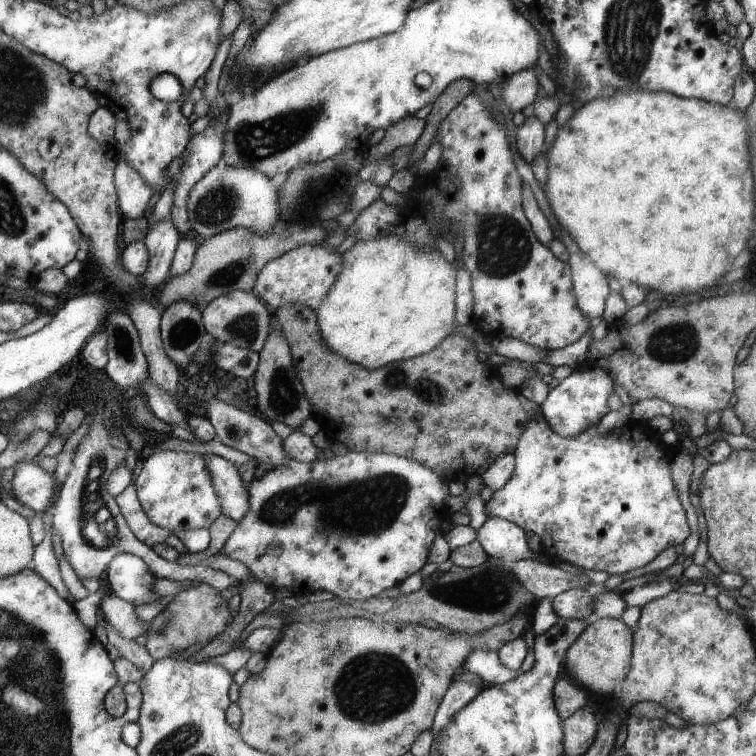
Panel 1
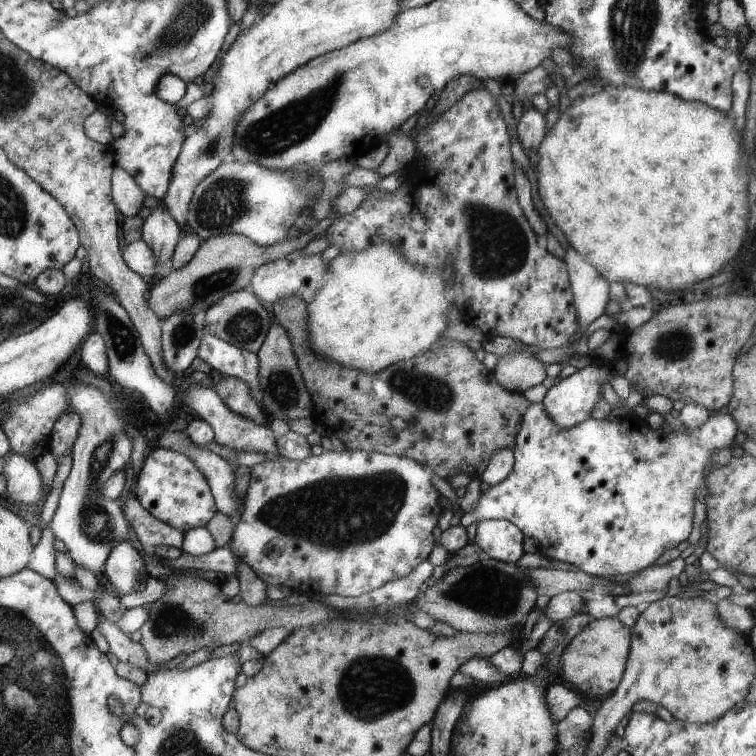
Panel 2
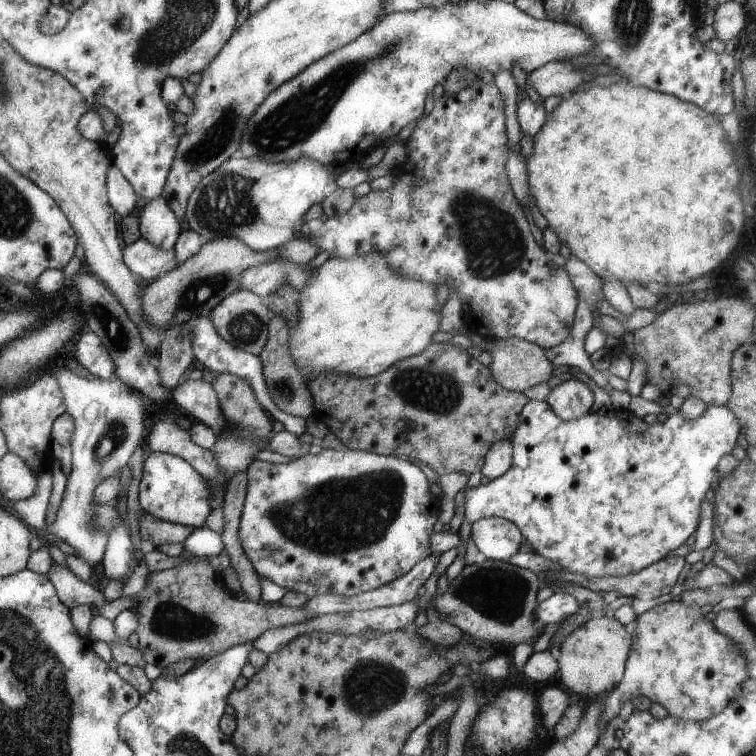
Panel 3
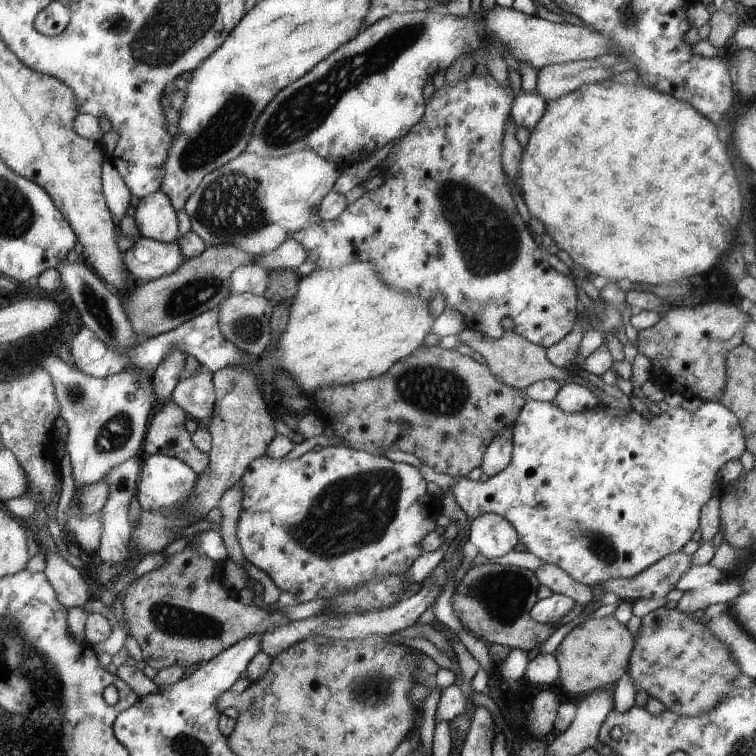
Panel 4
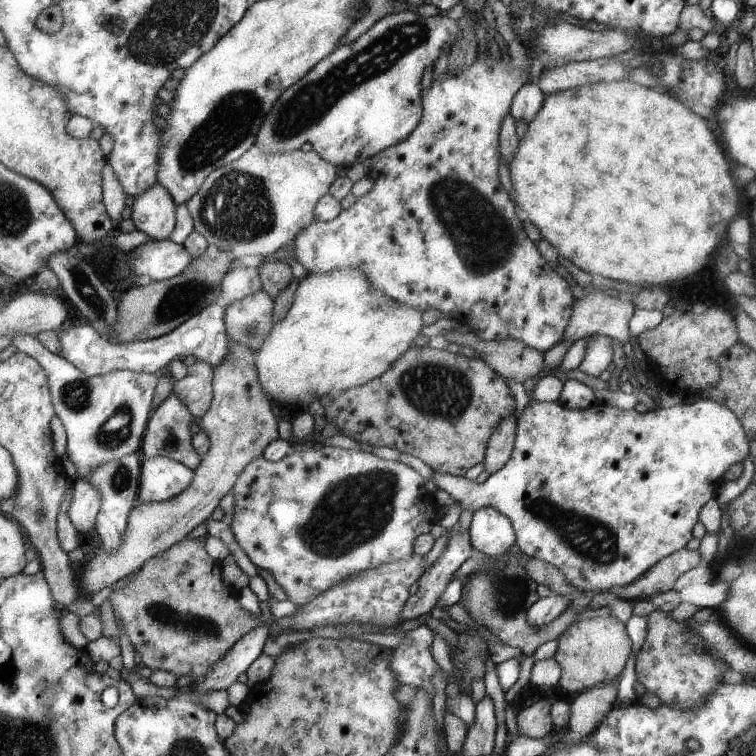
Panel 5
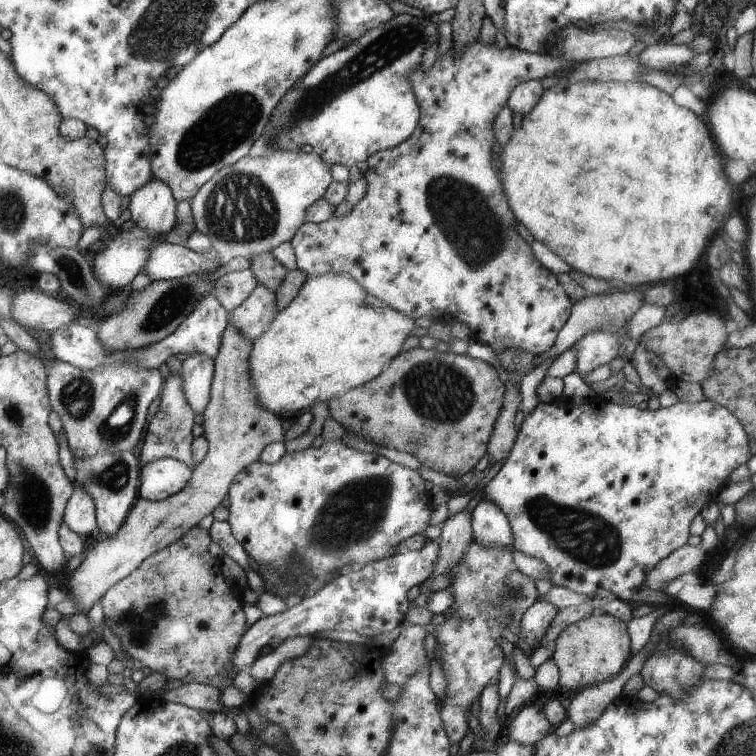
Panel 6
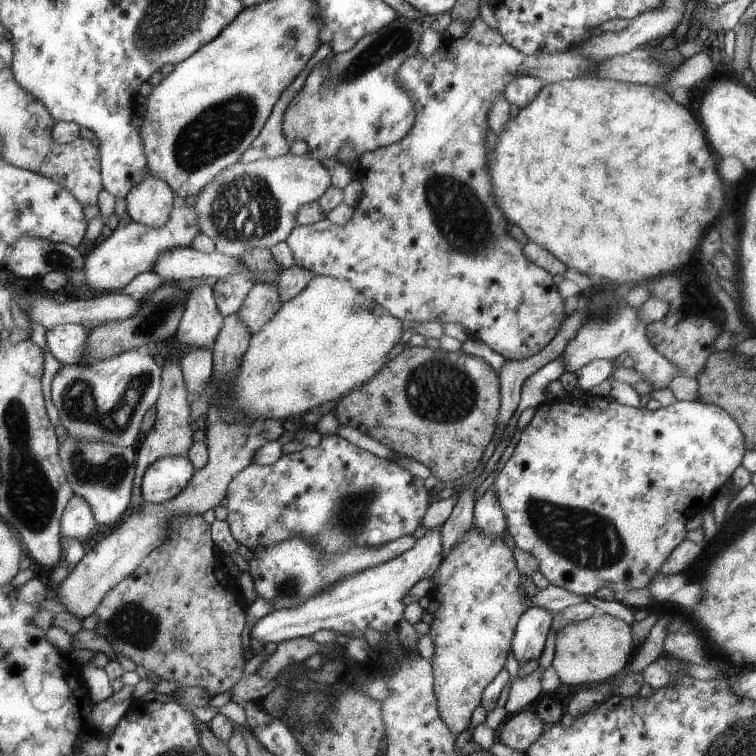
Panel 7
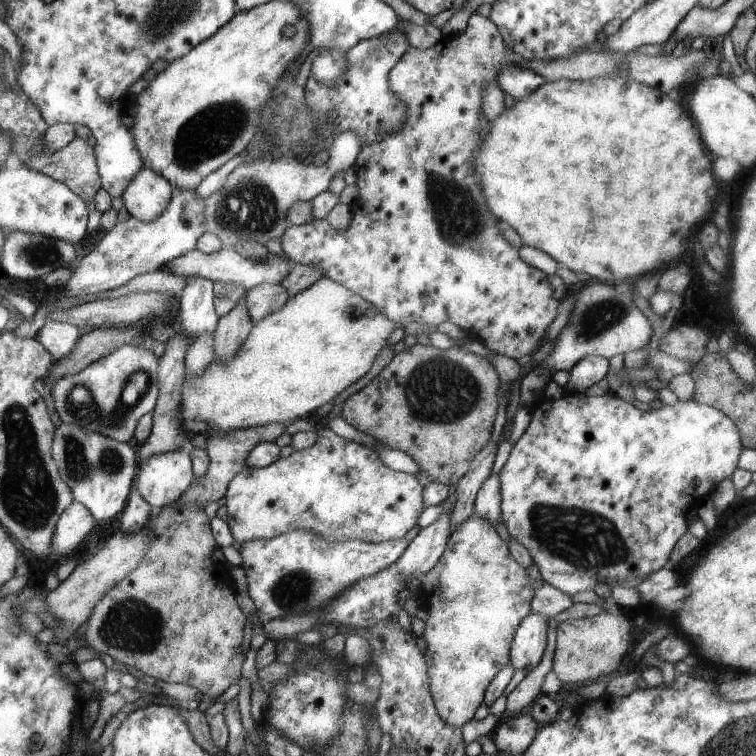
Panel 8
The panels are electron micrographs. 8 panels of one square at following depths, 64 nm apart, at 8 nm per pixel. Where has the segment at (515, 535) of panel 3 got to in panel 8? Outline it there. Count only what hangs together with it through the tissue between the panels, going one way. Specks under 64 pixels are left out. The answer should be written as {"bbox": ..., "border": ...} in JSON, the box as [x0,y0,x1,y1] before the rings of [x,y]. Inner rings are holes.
{"bbox":[474,474,501,527],"border":[[[491,474],[481,483],[475,495],[474,513],[481,520],[495,527],[498,522],[501,522],[500,498],[498,474]]]}

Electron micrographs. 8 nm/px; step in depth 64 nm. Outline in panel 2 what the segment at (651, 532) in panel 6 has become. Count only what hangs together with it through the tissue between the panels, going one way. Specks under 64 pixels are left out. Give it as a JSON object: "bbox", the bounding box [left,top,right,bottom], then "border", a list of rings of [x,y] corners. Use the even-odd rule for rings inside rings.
{"bbox":[459,402,737,577],"border":[[[530,402],[526,412],[523,412],[521,427],[518,435],[515,436],[514,444],[512,445],[512,454],[514,464],[509,475],[501,482],[487,486],[485,492],[479,492],[479,497],[473,510],[461,513],[459,525],[462,528],[468,527],[473,522],[479,522],[484,519],[504,519],[517,526],[523,536],[537,541],[537,549],[541,555],[547,559],[565,562],[575,566],[579,571],[586,575],[596,577],[615,576],[616,574],[629,574],[629,572],[641,571],[645,567],[649,567],[665,550],[676,547],[681,540],[687,538],[687,534],[691,532],[691,510],[693,510],[693,494],[697,488],[703,486],[703,472],[707,462],[714,455],[715,451],[729,447],[737,431],[737,424],[734,417],[730,413],[717,414],[710,416],[708,420],[699,428],[689,430],[683,424],[679,424],[676,418],[668,418],[671,423],[672,434],[664,436],[662,429],[654,430],[646,425],[637,415],[632,414],[621,418],[620,422],[605,422],[605,419],[593,419],[589,417],[587,420],[580,422],[578,425],[571,428],[559,428],[559,424],[555,424],[555,420],[551,420],[551,416],[547,416],[547,412],[543,410],[542,402]]]}

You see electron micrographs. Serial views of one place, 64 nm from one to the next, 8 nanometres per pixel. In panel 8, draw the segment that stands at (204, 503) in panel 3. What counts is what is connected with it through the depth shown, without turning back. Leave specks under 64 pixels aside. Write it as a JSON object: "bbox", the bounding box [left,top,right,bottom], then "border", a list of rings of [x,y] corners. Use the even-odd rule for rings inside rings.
{"bbox":[135,445,194,509],"border":[[[189,445],[137,464],[135,488],[153,509],[173,504],[194,480]]]}

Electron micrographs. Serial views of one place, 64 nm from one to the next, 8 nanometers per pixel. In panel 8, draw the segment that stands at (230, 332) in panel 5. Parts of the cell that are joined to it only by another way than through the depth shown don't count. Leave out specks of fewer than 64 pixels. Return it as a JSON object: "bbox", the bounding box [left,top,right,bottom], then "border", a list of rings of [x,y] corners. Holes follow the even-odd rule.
{"bbox":[244,283,288,324],"border":[[[261,283],[247,289],[244,303],[252,324],[278,311],[288,298],[287,291],[279,283]]]}

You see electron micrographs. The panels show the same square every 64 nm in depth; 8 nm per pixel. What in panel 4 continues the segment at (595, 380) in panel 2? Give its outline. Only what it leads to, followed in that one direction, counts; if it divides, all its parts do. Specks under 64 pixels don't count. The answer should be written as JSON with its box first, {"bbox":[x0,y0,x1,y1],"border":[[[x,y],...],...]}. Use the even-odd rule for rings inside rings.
{"bbox":[550,383,597,414],"border":[[[576,383],[560,386],[550,401],[567,414],[582,413],[597,404],[593,392]]]}

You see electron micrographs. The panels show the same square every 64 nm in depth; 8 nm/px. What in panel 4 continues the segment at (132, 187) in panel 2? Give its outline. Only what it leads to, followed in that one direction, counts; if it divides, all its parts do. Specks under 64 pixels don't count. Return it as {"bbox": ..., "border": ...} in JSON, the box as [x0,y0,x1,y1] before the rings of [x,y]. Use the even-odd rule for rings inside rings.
{"bbox":[102,160,131,220],"border":[[[109,160],[102,165],[102,180],[106,205],[110,213],[113,213],[118,220],[126,215],[131,202],[131,194]]]}

